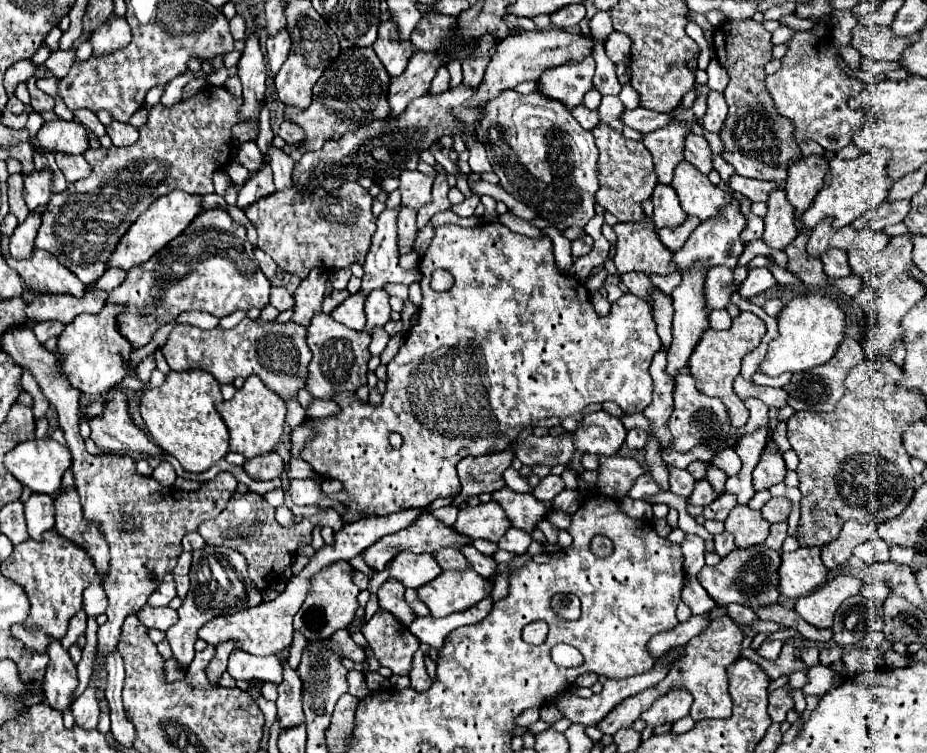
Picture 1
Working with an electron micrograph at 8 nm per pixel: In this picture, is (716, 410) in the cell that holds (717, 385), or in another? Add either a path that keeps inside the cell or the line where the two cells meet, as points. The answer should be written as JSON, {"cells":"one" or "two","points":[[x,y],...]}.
{"cells":"two","points":[[692,376],[694,376],[699,392],[722,401],[728,408],[731,424],[739,426]]}

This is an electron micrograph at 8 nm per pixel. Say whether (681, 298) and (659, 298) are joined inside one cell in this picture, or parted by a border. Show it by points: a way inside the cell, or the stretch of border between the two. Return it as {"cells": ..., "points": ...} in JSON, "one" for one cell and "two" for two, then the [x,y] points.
{"cells":"two","points":[[668,348],[670,348],[673,339],[672,321],[674,316],[674,306],[672,305],[670,295]]}

